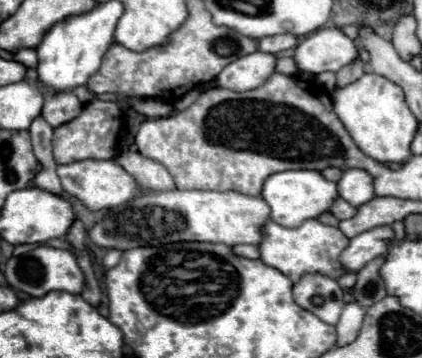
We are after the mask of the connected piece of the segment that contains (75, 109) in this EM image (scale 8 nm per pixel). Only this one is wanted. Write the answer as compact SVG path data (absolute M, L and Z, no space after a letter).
M67 91L67 93L49 93L45 97L41 117L51 127L59 127L59 125L75 119L81 113L81 109L83 109L81 101L71 91Z

